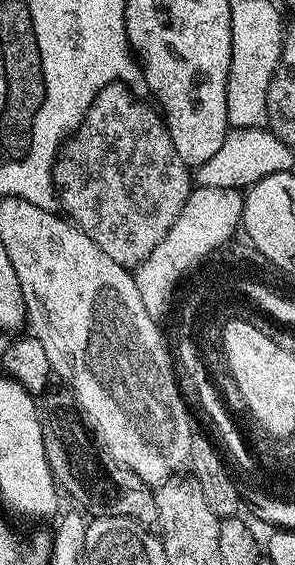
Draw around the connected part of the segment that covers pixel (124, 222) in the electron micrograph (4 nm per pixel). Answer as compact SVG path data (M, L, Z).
M123 83L108 85L98 91L80 126L61 145L52 168L52 185L56 188L56 199L63 216L87 237L94 239L94 243L114 259L114 263L129 271L141 265L150 251L166 239L166 231L170 231L178 215L182 215L182 207L194 188L193 170L182 163L178 151L174 151L163 116L151 104L148 106L139 101L132 92Z

